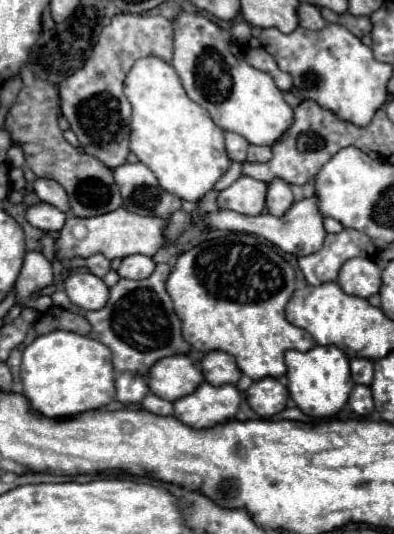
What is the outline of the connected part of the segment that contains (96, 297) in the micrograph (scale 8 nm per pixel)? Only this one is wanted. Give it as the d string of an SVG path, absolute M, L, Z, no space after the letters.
M89 271L71 273L63 281L63 289L73 305L81 309L103 309L109 299L109 289L103 279L95 277Z

